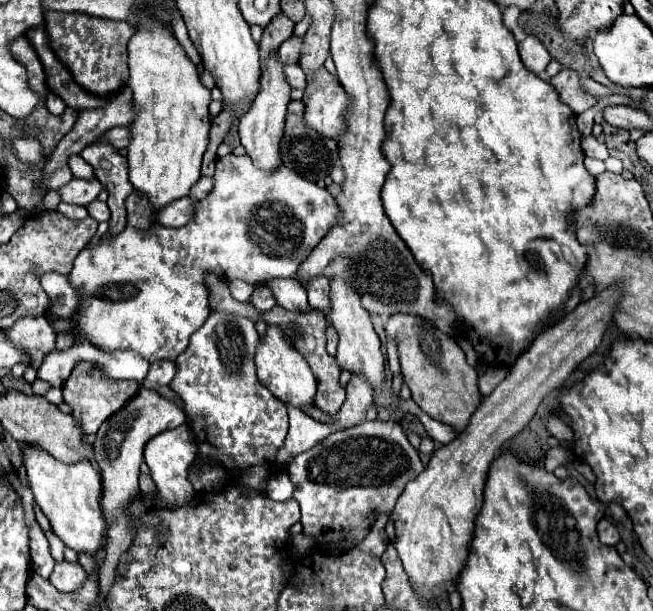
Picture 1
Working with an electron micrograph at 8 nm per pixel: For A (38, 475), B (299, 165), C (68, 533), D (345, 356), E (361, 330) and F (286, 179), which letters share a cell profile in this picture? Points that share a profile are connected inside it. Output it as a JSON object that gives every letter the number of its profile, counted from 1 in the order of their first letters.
{"A":1,"B":2,"C":1,"D":3,"E":3,"F":4}

